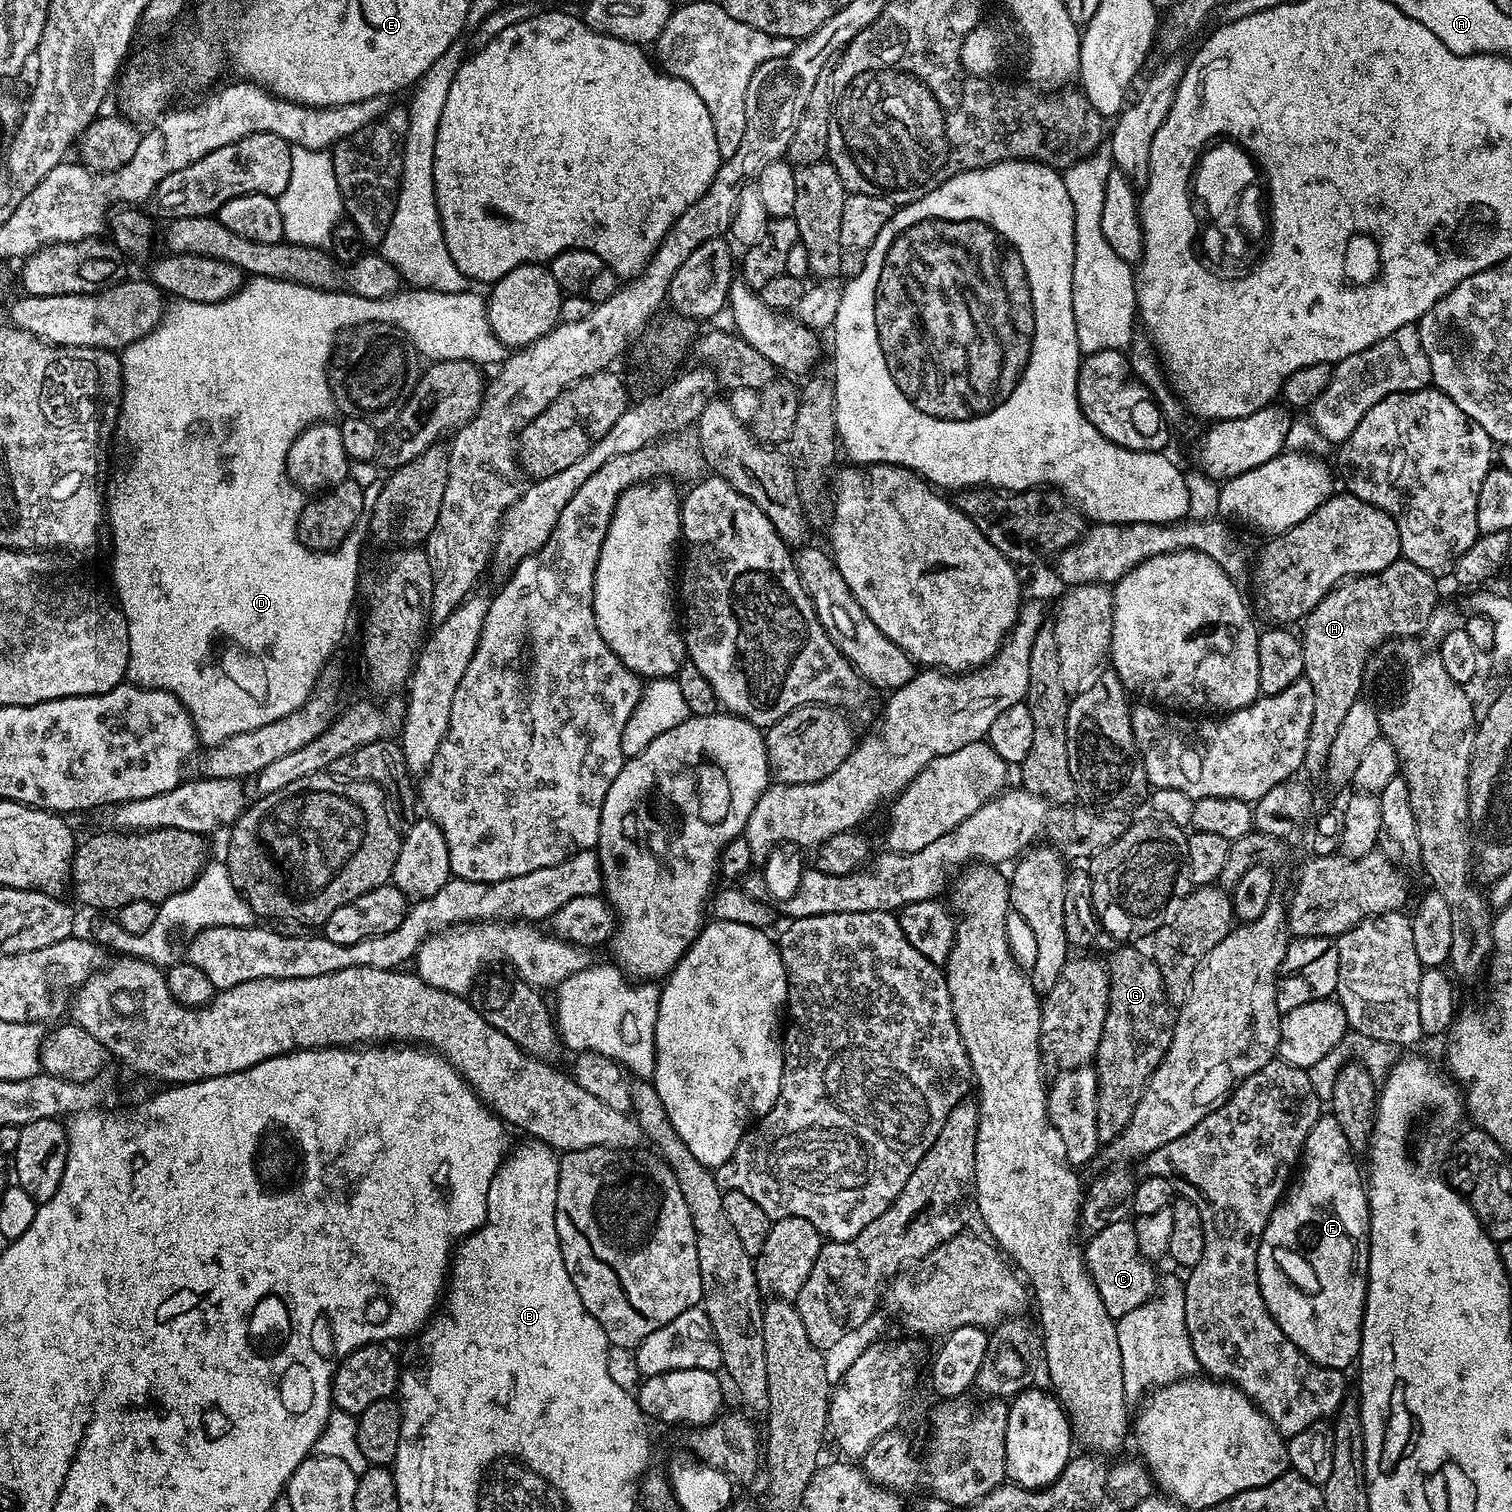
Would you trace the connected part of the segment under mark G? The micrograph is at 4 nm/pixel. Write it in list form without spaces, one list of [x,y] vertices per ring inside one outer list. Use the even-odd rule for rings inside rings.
[[[1120,946],[1112,957],[1107,957],[1108,969],[1108,1009],[1106,1022],[1102,1026],[1102,1038],[1094,1057],[1097,1074],[1097,1130],[1101,1145],[1108,1144],[1134,1118],[1134,1106],[1142,1098],[1152,1071],[1159,1066],[1171,1044],[1174,1008],[1168,999],[1162,974],[1151,955],[1142,953],[1136,946]]]

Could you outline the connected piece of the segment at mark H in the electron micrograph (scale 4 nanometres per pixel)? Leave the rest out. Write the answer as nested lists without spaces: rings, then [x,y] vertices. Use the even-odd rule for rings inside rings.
[[[1401,558],[1386,566],[1386,570],[1369,576],[1354,576],[1337,584],[1303,621],[1303,679],[1314,686],[1316,699],[1304,755],[1305,773],[1316,776],[1325,771],[1330,746],[1350,706],[1361,699],[1364,667],[1372,651],[1397,638],[1419,637],[1427,629],[1432,611],[1438,607],[1436,584],[1437,577],[1422,570],[1422,566],[1414,566],[1414,562]]]

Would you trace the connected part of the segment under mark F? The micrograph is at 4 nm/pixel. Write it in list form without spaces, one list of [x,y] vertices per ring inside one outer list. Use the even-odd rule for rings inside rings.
[[[1322,1114],[1317,1118],[1304,1143],[1302,1163],[1299,1165],[1290,1187],[1285,1191],[1276,1209],[1272,1211],[1272,1217],[1266,1222],[1262,1242],[1258,1246],[1258,1262],[1256,1263],[1262,1298],[1270,1310],[1274,1322],[1278,1322],[1278,1326],[1282,1326],[1282,1334],[1286,1334],[1286,1338],[1290,1338],[1290,1342],[1294,1342],[1294,1346],[1298,1346],[1298,1350],[1302,1350],[1310,1360],[1327,1368],[1341,1370],[1348,1370],[1351,1364],[1353,1367],[1357,1363],[1362,1342],[1364,1303],[1368,1293],[1368,1190],[1361,1165],[1359,1168],[1355,1159],[1357,1160],[1357,1157],[1352,1151],[1350,1142],[1346,1142],[1346,1134],[1342,1134],[1342,1126],[1338,1126],[1338,1118],[1334,1118],[1331,1114]]]

